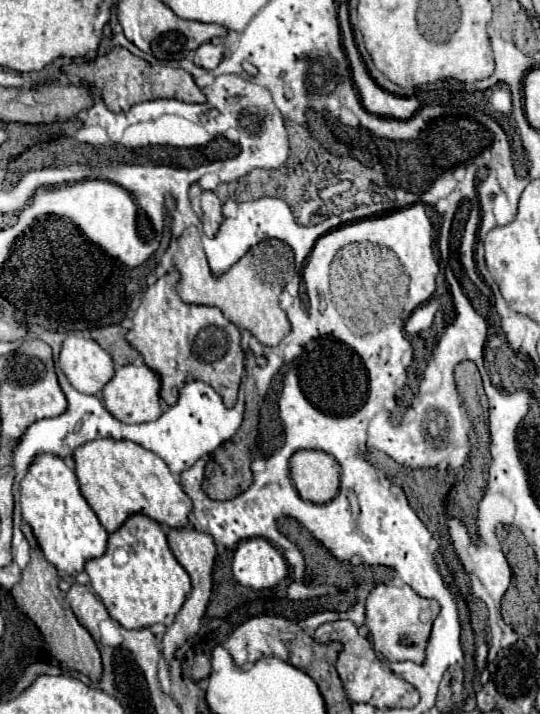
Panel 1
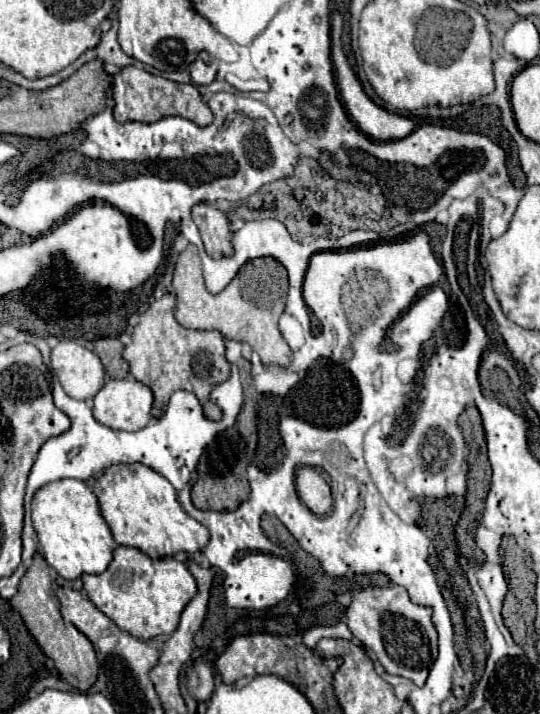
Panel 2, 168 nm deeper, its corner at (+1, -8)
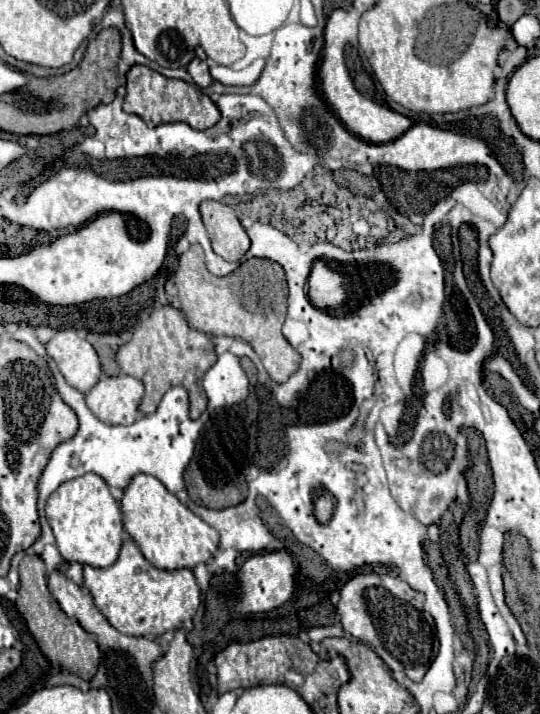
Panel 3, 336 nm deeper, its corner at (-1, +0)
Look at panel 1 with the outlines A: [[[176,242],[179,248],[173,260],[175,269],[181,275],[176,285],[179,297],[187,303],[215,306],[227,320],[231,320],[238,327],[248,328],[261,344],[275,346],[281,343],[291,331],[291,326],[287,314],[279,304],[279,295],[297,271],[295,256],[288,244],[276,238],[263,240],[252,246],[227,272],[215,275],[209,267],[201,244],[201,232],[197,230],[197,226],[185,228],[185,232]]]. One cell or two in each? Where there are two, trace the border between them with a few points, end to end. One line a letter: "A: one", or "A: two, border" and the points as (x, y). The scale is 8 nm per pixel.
A: one

